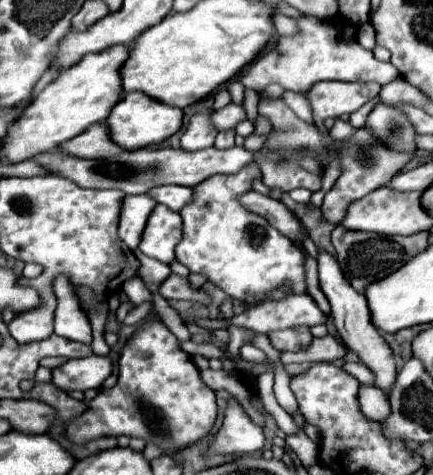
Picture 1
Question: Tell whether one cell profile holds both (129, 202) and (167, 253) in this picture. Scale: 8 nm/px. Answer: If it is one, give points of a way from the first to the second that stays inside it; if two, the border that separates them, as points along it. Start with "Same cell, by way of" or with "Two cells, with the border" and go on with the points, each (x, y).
Two cells, with the border (138, 250), (141, 235), (145, 230), (147, 219), (149, 218), (150, 212), (156, 207), (156, 204)

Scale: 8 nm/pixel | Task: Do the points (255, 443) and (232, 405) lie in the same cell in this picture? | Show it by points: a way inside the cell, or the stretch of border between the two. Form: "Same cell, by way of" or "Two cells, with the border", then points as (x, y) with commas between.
Same cell, by way of (234, 429)

